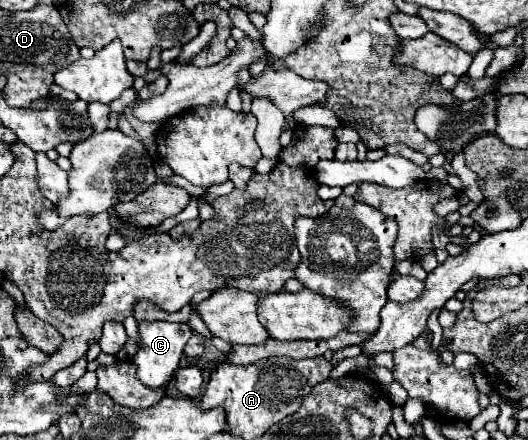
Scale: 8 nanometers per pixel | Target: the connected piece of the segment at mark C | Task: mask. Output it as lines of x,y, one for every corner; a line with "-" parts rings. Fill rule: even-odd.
139,321
139,345
137,353
133,357
133,363
137,365
137,377
147,387
161,387
171,377
173,371
179,365
179,359
183,355
183,349
193,335
191,327
187,323
169,323
169,321

